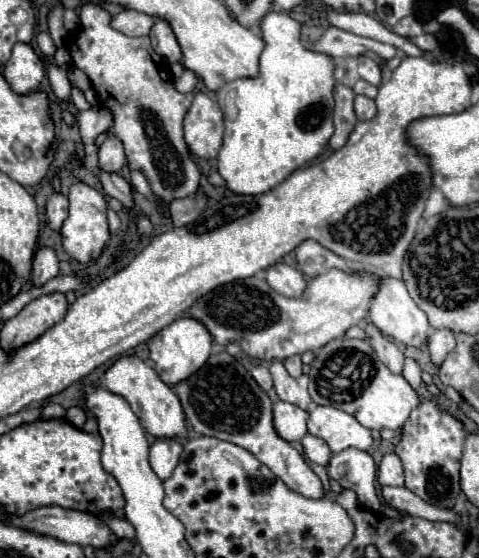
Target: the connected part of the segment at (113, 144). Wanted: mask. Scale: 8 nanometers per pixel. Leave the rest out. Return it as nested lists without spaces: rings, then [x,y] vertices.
[[[113,132],[107,134],[105,142],[99,148],[99,166],[105,172],[119,172],[125,166],[125,150],[121,140]]]

